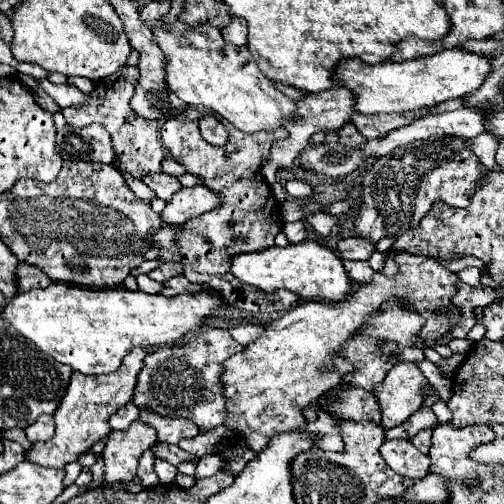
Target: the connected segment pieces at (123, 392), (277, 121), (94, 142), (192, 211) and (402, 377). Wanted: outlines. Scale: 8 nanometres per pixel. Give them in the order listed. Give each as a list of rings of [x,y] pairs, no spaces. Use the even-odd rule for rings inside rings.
[[[144,348],[132,350],[128,356],[124,356],[124,362],[120,370],[114,374],[100,374],[100,376],[84,376],[80,372],[72,374],[70,386],[66,390],[66,396],[62,398],[54,420],[56,420],[56,434],[52,440],[46,442],[34,442],[30,450],[26,450],[26,460],[50,466],[50,468],[64,468],[70,462],[76,462],[82,454],[86,454],[92,444],[106,438],[110,432],[108,418],[118,412],[126,402],[132,400],[132,390],[136,384],[136,374],[142,370],[142,360],[146,356]]]
[[[180,20],[174,24],[158,22],[152,32],[154,42],[164,54],[166,86],[188,106],[210,108],[246,134],[278,130],[282,128],[282,120],[294,114],[296,104],[276,90],[276,86],[260,72],[248,48],[230,46],[212,24],[188,26]]]
[[[90,124],[86,128],[64,126],[56,132],[56,150],[64,160],[102,164],[112,164],[116,160],[110,134],[100,124]]]
[[[206,186],[180,188],[166,202],[166,208],[160,212],[160,218],[164,218],[164,222],[168,224],[182,224],[208,210],[214,210],[218,204],[220,204],[218,194],[214,194]]]
[[[398,362],[374,388],[374,396],[382,408],[382,428],[400,426],[420,410],[426,388],[428,380],[414,362]]]

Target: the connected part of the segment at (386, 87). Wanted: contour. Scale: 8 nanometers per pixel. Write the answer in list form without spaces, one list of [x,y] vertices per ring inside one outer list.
[[[452,48],[424,58],[412,58],[404,62],[380,62],[372,66],[364,64],[358,58],[348,58],[336,64],[336,80],[340,82],[340,86],[348,88],[354,94],[356,112],[368,116],[392,112],[402,114],[416,108],[436,106],[440,102],[474,92],[490,74],[488,66],[490,66],[488,58]]]

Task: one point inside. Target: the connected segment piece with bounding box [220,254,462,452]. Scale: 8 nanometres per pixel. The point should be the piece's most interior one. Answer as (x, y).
(266, 386)

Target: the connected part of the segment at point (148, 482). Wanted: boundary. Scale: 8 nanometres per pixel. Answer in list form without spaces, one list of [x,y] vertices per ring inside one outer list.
[[[146,450],[142,454],[140,464],[138,464],[138,476],[140,476],[144,488],[154,488],[154,486],[160,484],[160,480],[156,478],[156,472],[154,472],[154,456],[152,456],[152,450]]]

